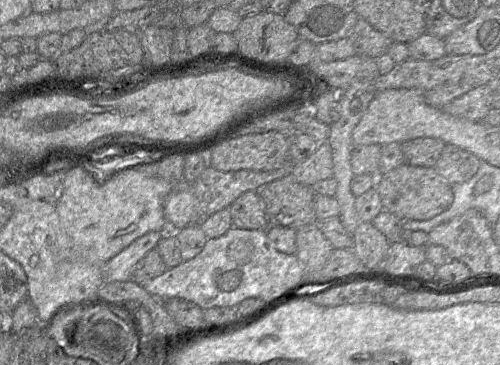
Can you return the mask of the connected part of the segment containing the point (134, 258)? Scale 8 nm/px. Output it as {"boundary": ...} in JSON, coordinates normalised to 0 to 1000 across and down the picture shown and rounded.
{"boundary":[[[296,636],[266,660],[208,729],[210,770],[256,770],[264,764],[270,726],[298,688],[310,682],[328,636]]]}

